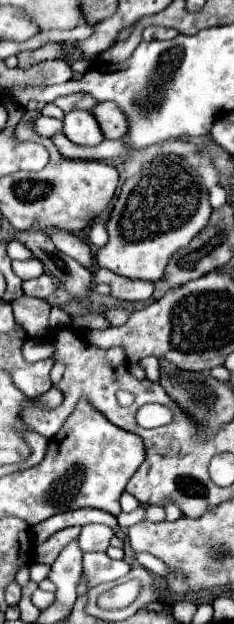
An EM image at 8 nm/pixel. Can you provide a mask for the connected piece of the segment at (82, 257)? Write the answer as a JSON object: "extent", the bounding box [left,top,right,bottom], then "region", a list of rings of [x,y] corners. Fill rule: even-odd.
{"extent":[49,229,93,267],"region":[[[57,229],[49,231],[49,237],[57,245],[59,251],[63,251],[69,257],[73,257],[83,267],[93,267],[93,255],[91,255],[91,249],[89,249],[89,245],[85,241],[81,241],[73,233],[61,233]]]}

